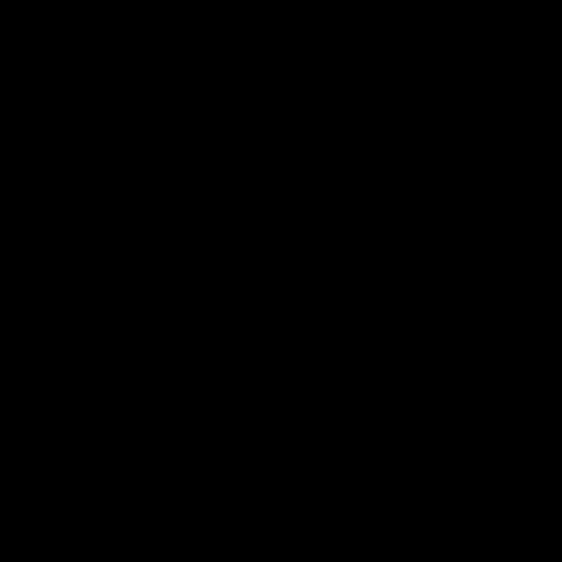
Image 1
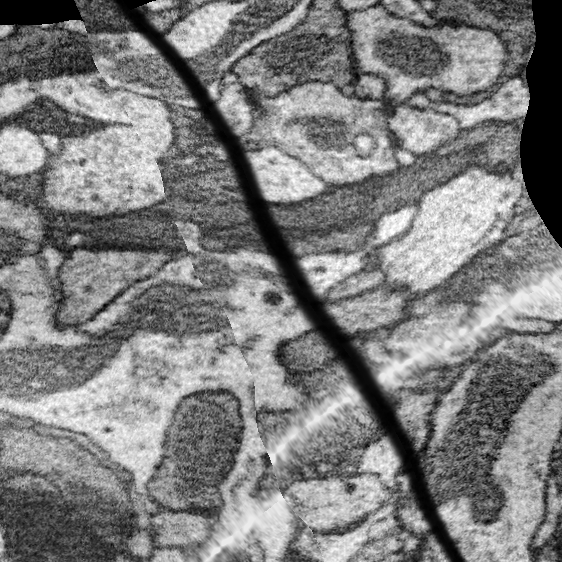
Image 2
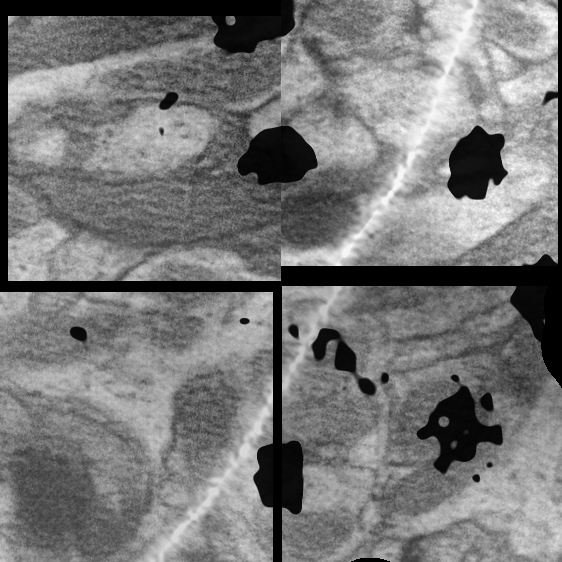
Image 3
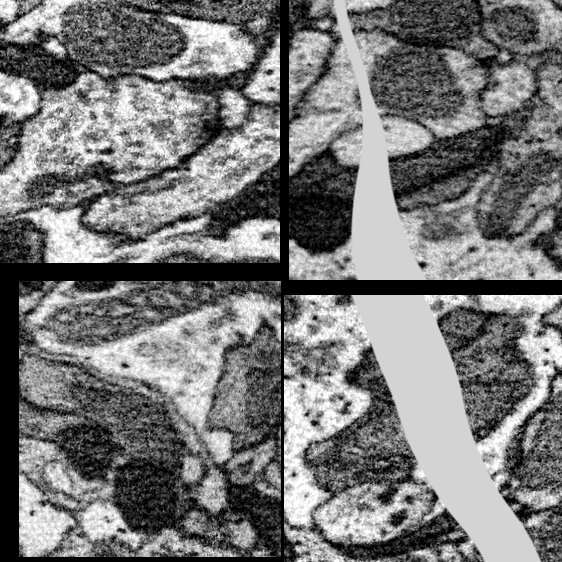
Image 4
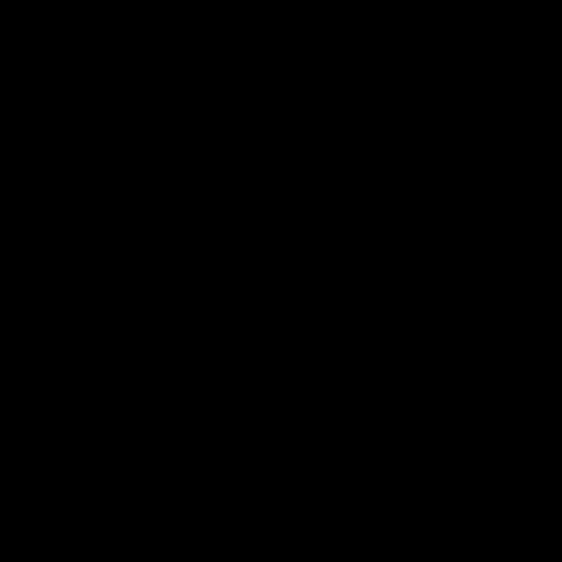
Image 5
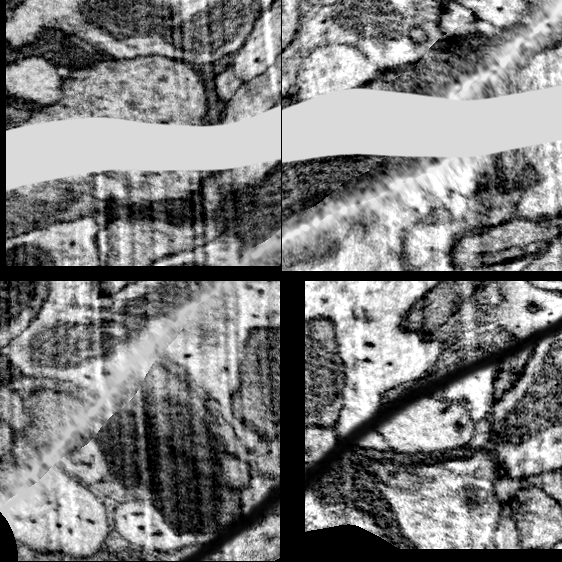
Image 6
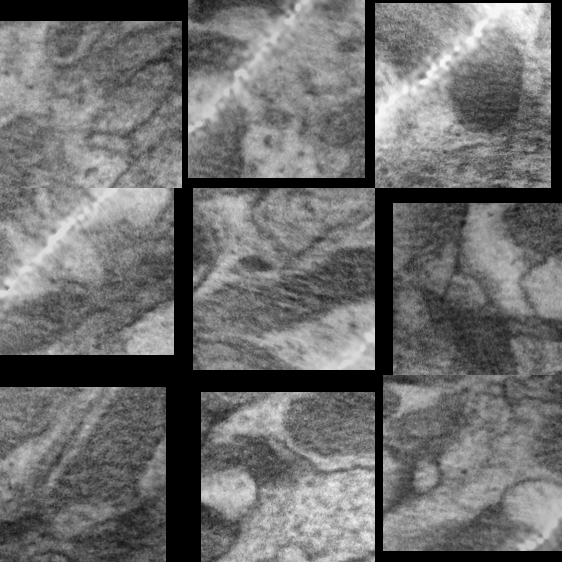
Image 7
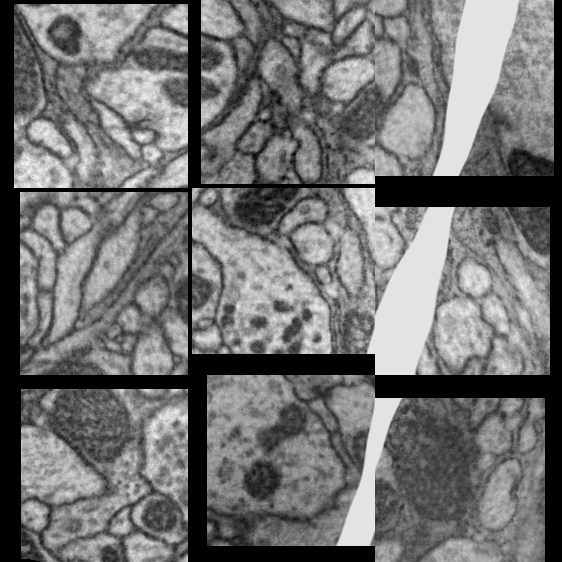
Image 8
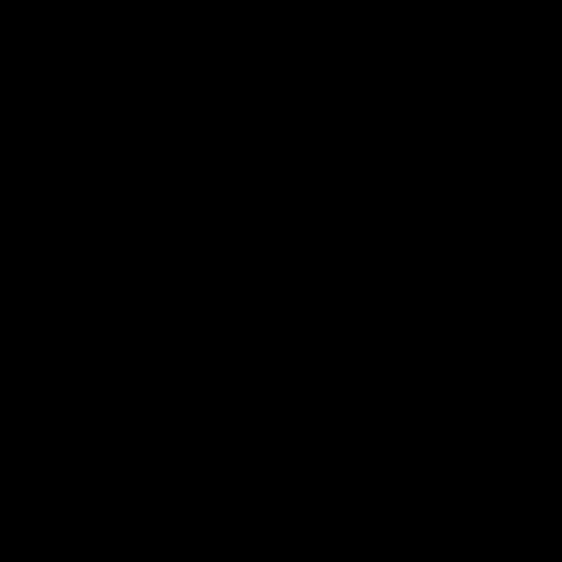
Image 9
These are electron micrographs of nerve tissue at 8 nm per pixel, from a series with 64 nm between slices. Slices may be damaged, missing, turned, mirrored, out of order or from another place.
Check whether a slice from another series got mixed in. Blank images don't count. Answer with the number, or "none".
8

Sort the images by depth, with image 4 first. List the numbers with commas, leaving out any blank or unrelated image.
4, 7, 6, 2, 3

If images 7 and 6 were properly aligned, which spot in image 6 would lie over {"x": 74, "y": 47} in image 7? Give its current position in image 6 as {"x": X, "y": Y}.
{"x": 498, "y": 207}

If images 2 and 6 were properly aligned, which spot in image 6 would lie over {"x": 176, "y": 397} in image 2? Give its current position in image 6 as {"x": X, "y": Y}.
{"x": 245, "y": 333}

